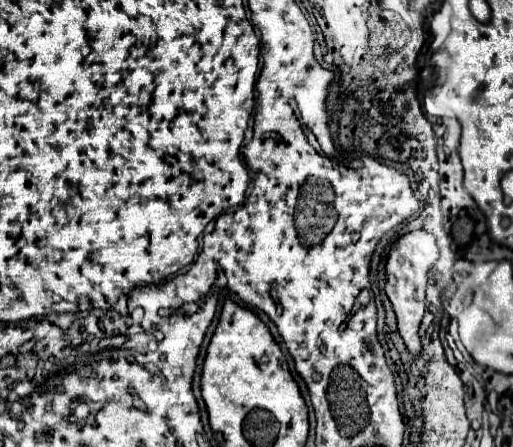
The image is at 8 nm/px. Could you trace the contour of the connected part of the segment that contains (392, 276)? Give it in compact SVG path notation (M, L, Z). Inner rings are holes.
M411 230L397 238L397 242L391 246L391 252L387 256L385 264L385 292L393 304L399 334L411 354L421 352L421 340L419 340L419 324L425 314L425 288L427 288L427 274L435 260L439 258L439 248L435 244L435 236L427 230Z

